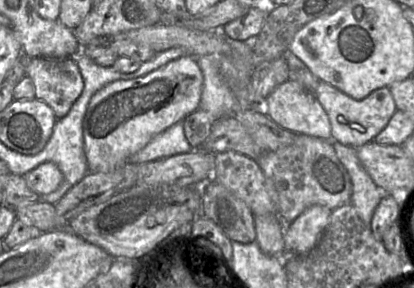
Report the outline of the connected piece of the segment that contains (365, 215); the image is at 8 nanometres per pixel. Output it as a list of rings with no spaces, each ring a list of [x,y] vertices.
[[[333,141],[333,147],[351,180],[351,205],[363,223],[371,228],[374,211],[385,194],[360,163],[355,148],[344,146],[336,141]]]

